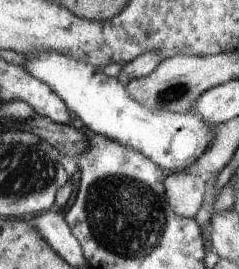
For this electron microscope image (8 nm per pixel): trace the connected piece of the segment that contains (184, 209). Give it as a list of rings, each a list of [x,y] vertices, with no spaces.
[[[173,173],[164,182],[167,202],[176,215],[193,218],[204,201],[206,178],[189,173]]]

